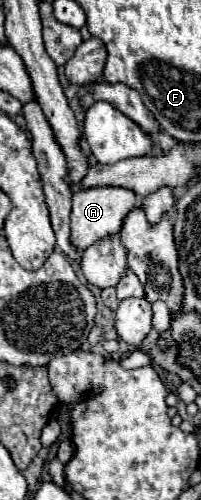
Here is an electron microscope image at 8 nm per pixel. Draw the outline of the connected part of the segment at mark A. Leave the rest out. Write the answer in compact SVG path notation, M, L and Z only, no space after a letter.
M97 186L97 188L87 188L87 190L77 190L73 192L73 210L71 210L71 240L79 250L85 250L93 242L117 234L123 226L123 218L135 208L137 198L131 190L127 188L117 188L117 186Z

